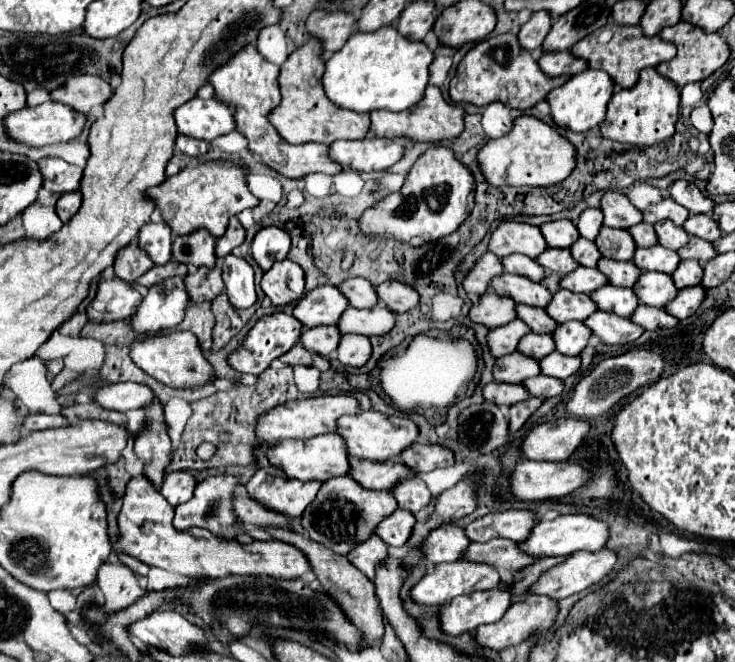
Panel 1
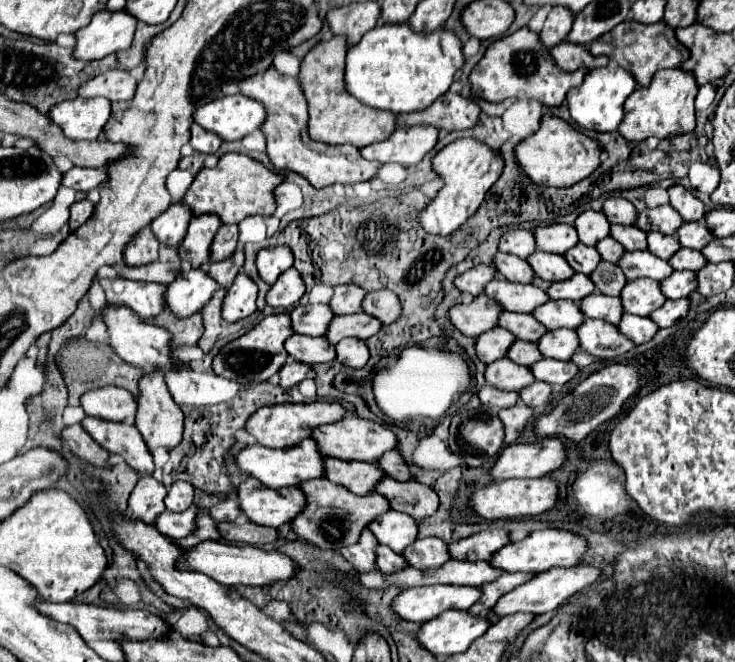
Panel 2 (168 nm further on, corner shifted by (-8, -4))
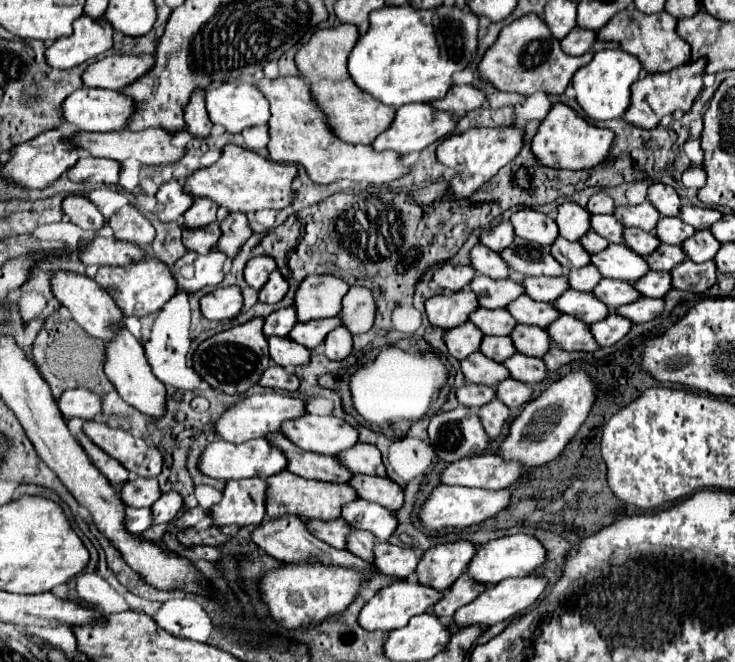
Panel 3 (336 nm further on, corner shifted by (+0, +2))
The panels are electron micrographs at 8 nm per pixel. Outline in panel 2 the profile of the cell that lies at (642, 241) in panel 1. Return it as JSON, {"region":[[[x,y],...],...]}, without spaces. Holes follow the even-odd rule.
{"region":[[[610,226],[610,236],[616,238],[624,246],[624,250],[644,250],[646,248],[646,232],[636,230],[636,226]]]}

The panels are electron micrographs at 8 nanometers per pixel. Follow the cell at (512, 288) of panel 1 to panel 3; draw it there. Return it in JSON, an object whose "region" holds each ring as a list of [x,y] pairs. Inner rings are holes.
{"region":[[[478,274],[472,280],[470,290],[476,292],[482,308],[506,308],[512,300],[516,300],[518,296],[524,294],[524,286],[512,282],[510,278],[492,280],[492,278],[482,276],[482,274]]]}

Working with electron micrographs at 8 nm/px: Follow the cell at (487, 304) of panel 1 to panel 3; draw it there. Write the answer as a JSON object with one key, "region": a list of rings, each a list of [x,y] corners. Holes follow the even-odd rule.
{"region":[[[464,288],[450,296],[438,294],[426,300],[426,314],[430,324],[442,330],[452,330],[468,322],[470,314],[476,308],[478,308],[478,296],[470,288]]]}

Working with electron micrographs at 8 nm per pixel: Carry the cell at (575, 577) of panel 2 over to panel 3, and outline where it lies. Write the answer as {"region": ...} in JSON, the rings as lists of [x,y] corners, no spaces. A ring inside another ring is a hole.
{"region":[[[528,576],[528,578],[520,578],[520,580],[502,580],[500,584],[492,586],[492,588],[486,588],[480,598],[472,600],[468,606],[462,606],[458,612],[456,612],[456,622],[458,626],[470,626],[470,624],[482,624],[482,626],[492,626],[496,622],[502,622],[514,614],[520,614],[524,612],[526,608],[530,608],[538,598],[540,594],[546,590],[548,586],[548,578],[546,576]]]}

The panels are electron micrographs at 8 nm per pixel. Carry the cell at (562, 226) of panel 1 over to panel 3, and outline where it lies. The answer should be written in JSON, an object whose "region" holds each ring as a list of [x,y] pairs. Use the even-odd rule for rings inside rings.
{"region":[[[524,208],[516,214],[512,214],[510,218],[516,236],[524,238],[524,240],[532,240],[544,246],[550,246],[556,238],[558,238],[558,226],[554,222],[554,218],[550,218],[548,214],[540,214],[536,210]]]}

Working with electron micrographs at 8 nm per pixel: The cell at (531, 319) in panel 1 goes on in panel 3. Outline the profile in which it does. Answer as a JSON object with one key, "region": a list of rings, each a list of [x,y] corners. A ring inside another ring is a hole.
{"region":[[[484,308],[472,312],[470,322],[474,322],[484,334],[496,334],[496,336],[512,334],[514,326],[518,324],[508,310],[484,310]]]}

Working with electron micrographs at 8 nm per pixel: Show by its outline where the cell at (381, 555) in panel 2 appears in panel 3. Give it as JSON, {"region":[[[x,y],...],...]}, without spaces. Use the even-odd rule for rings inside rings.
{"region":[[[352,530],[348,534],[348,550],[366,562],[372,562],[374,558],[374,544],[376,544],[376,538],[370,532]]]}

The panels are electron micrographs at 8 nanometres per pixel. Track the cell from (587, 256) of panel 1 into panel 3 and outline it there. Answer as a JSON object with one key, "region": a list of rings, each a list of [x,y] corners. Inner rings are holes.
{"region":[[[558,236],[552,244],[552,256],[564,266],[564,270],[582,268],[590,264],[590,254],[582,248],[580,242],[568,242],[566,238]]]}

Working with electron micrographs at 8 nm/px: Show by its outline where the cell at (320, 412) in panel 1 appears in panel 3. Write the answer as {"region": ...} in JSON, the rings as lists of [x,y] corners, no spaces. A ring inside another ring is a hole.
{"region":[[[270,392],[270,394],[254,394],[248,396],[244,400],[238,400],[234,406],[230,406],[216,422],[216,432],[220,434],[220,438],[234,442],[234,444],[242,444],[254,438],[262,438],[268,436],[272,432],[280,432],[282,424],[286,420],[296,420],[300,416],[306,414],[306,402],[298,396],[284,396],[278,392]]]}

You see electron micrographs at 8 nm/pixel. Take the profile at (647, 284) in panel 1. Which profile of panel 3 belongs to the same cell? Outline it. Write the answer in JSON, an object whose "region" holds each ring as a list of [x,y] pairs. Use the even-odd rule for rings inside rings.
{"region":[[[602,278],[600,284],[594,288],[594,294],[610,308],[616,310],[624,304],[636,302],[638,298],[642,298],[642,294],[634,288],[632,282],[626,280],[610,280],[610,278]]]}

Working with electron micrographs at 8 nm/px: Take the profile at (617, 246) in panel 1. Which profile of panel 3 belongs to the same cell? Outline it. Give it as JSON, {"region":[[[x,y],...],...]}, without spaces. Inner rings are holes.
{"region":[[[594,230],[586,232],[586,234],[580,238],[580,242],[582,242],[582,246],[584,246],[590,254],[598,254],[598,252],[602,252],[602,250],[608,246],[608,240],[606,240],[606,238],[600,238]]]}

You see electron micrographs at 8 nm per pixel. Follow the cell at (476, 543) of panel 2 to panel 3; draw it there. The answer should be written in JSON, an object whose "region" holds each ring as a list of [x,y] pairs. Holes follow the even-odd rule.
{"region":[[[456,540],[436,544],[424,552],[416,576],[420,584],[446,590],[468,568],[468,562],[476,554],[476,544],[470,540]]]}

